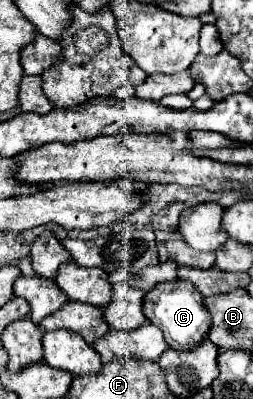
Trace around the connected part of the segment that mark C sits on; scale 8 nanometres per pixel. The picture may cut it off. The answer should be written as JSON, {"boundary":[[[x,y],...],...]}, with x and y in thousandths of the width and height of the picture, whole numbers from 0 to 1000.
{"boundary":[[[672,704],[632,709],[569,744],[569,789],[593,810],[625,815],[656,845],[656,860],[696,880],[751,880],[791,865],[830,825],[830,784],[806,764],[806,744],[751,704]]]}

